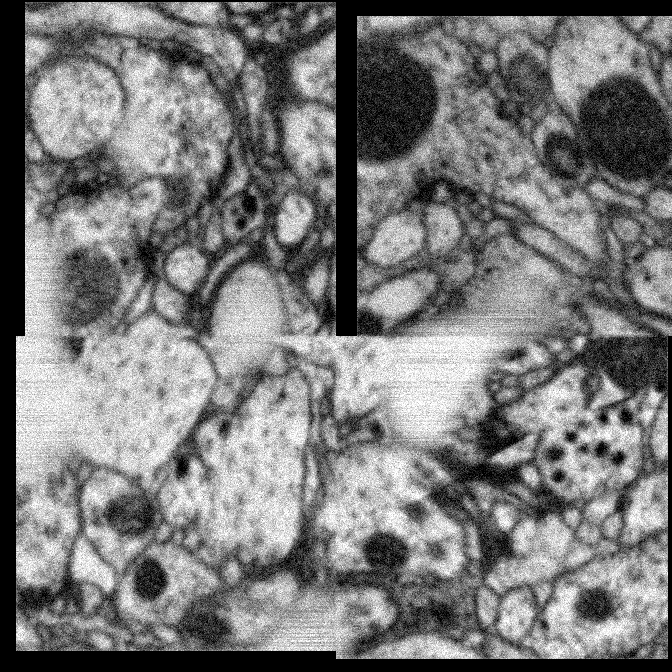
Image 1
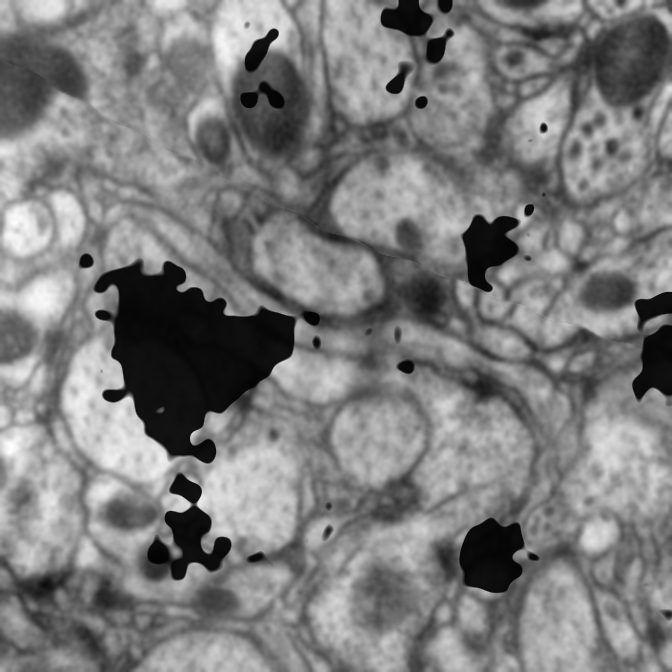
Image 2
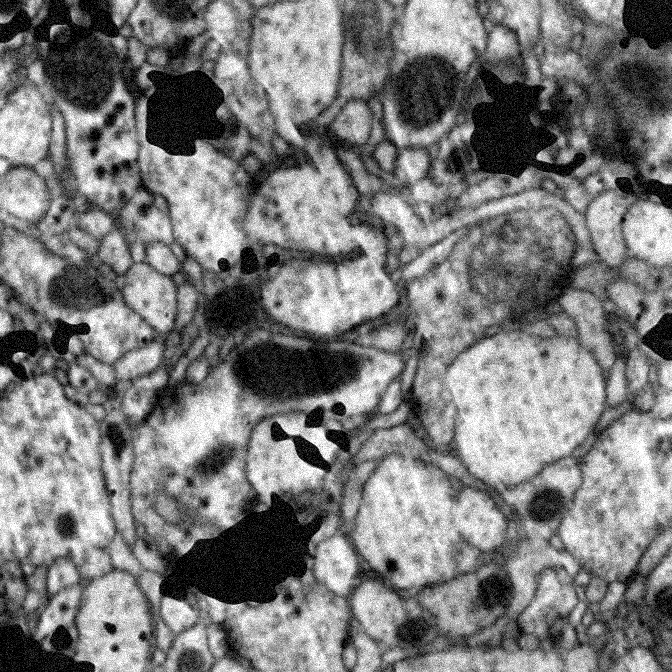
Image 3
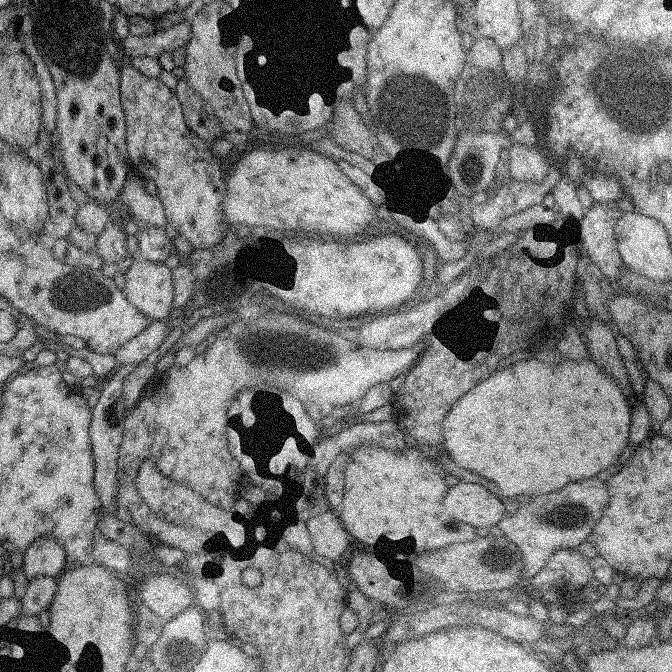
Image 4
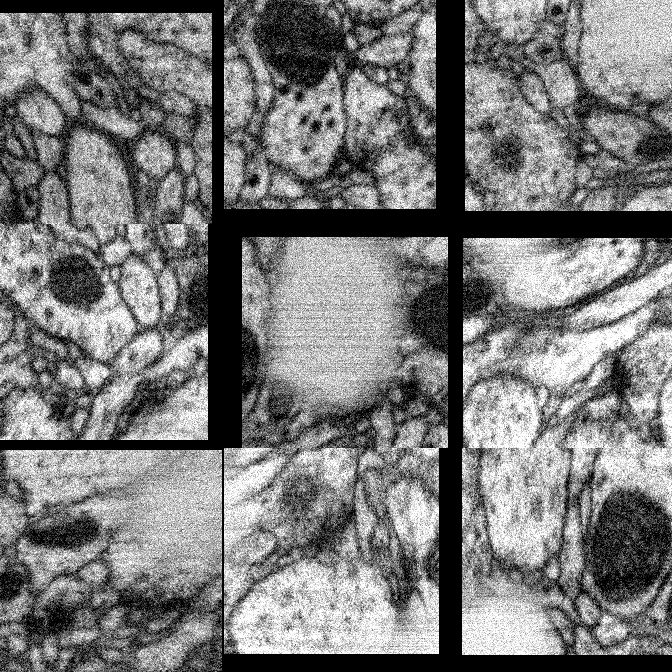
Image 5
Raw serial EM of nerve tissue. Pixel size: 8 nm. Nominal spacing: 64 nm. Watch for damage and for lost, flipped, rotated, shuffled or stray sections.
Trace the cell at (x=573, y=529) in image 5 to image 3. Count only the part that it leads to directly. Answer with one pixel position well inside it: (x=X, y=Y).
(x=353, y=125)

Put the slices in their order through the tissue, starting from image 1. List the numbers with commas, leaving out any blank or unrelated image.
1, 2, 5, 4, 3

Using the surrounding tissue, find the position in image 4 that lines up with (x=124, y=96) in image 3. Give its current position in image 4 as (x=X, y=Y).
(x=110, y=64)

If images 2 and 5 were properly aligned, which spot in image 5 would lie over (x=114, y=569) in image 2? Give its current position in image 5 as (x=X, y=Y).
(x=56, y=587)

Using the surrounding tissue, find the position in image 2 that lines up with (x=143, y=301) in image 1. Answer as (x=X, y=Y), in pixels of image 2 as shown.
(x=448, y=611)

